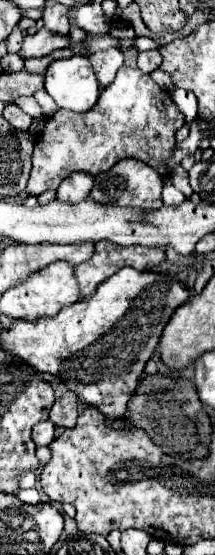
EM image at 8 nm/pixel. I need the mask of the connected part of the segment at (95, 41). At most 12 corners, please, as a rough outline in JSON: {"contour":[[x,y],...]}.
{"contour":[[110,34],[88,35],[85,56],[111,47],[119,40]]}

